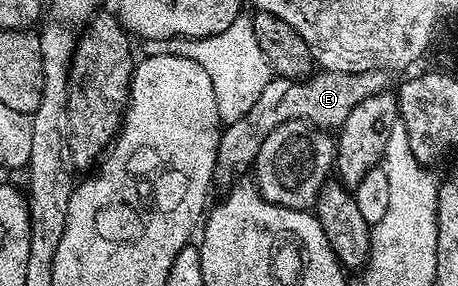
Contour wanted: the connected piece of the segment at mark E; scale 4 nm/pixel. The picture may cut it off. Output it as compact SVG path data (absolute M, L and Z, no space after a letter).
M321 70L300 80L270 77L267 88L263 88L263 96L255 100L251 112L222 129L217 149L216 181L229 184L238 176L244 175L241 173L256 163L259 148L263 148L263 140L267 140L267 136L271 136L271 132L275 132L275 128L279 128L284 122L308 122L327 131L340 128L347 116L351 116L351 112L359 104L363 104L363 100L367 100L367 96L384 94L390 89L389 78L391 74L387 70L368 70L354 74Z

